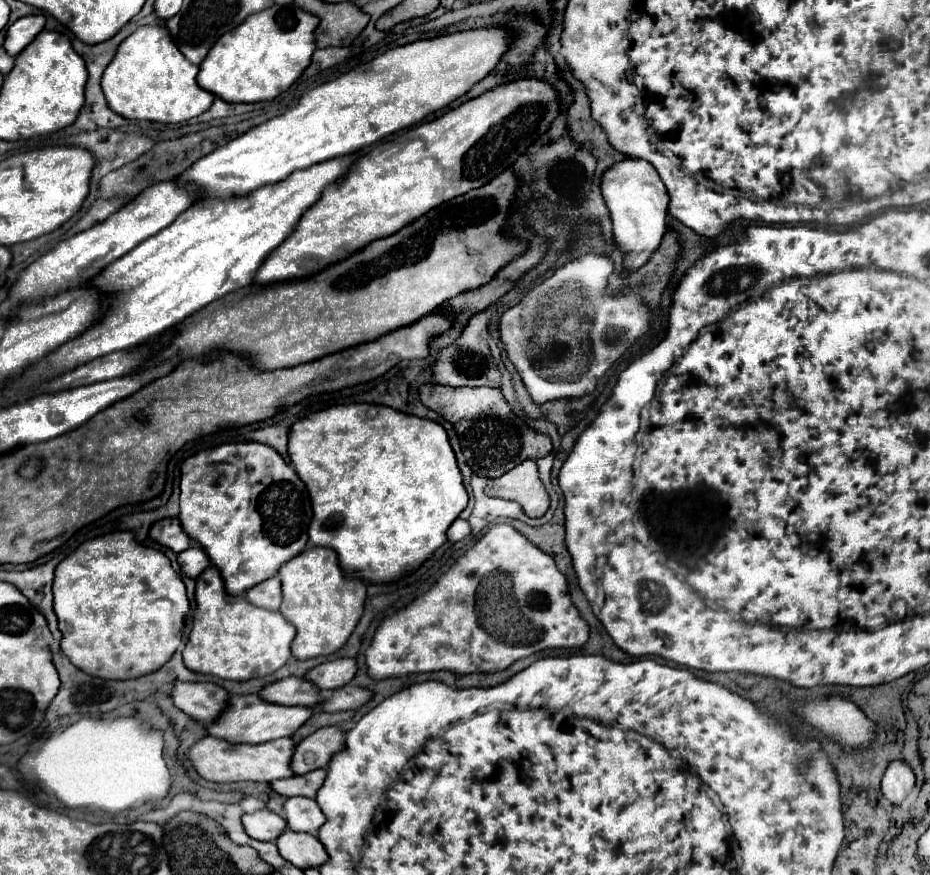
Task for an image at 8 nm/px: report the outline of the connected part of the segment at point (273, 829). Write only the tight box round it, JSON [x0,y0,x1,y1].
[242,809,286,841]

